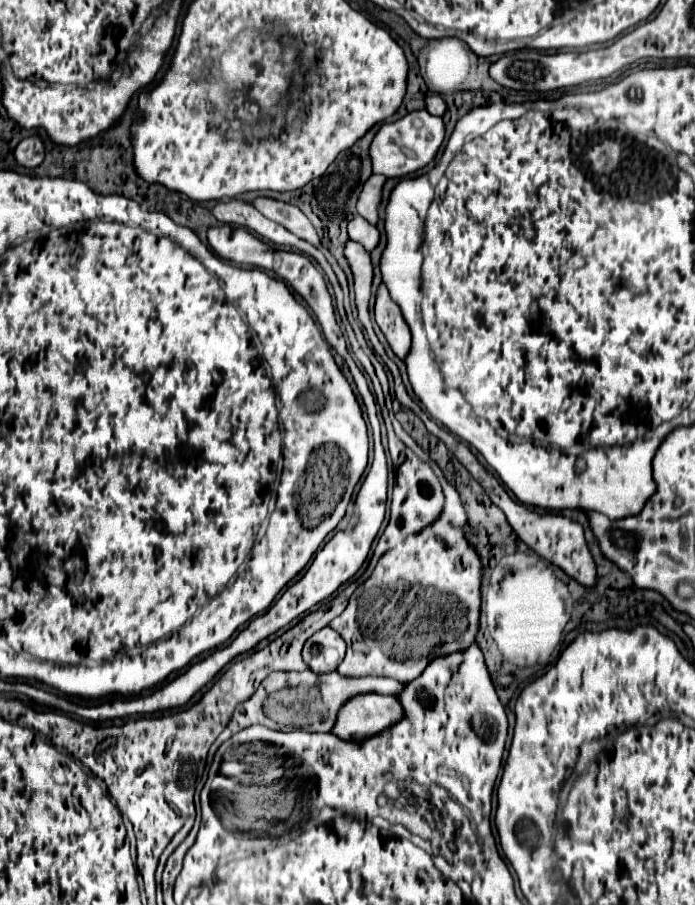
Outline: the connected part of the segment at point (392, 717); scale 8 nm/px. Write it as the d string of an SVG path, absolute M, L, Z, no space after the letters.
M359 694L351 698L337 716L333 734L347 742L363 742L403 718L403 706L395 696Z

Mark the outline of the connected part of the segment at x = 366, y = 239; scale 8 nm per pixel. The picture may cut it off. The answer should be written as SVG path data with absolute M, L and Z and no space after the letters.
M355 216L355 220L349 222L349 236L351 240L363 244L367 252L371 252L379 244L379 238L381 238L379 230L361 216Z

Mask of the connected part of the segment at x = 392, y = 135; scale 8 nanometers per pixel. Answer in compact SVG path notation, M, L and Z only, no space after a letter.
M427 110L411 112L397 122L383 124L371 144L373 172L387 178L401 178L425 168L437 156L445 138L445 124L439 116L431 116Z

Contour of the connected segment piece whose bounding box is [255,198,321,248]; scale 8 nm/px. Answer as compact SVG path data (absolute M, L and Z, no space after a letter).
M257 198L255 200L255 208L269 220L285 226L289 232L293 232L295 236L307 240L309 244L315 244L317 248L321 246L321 240L315 232L315 228L311 226L311 222L303 216L303 212L297 206L279 202L279 200L271 200L271 198Z

